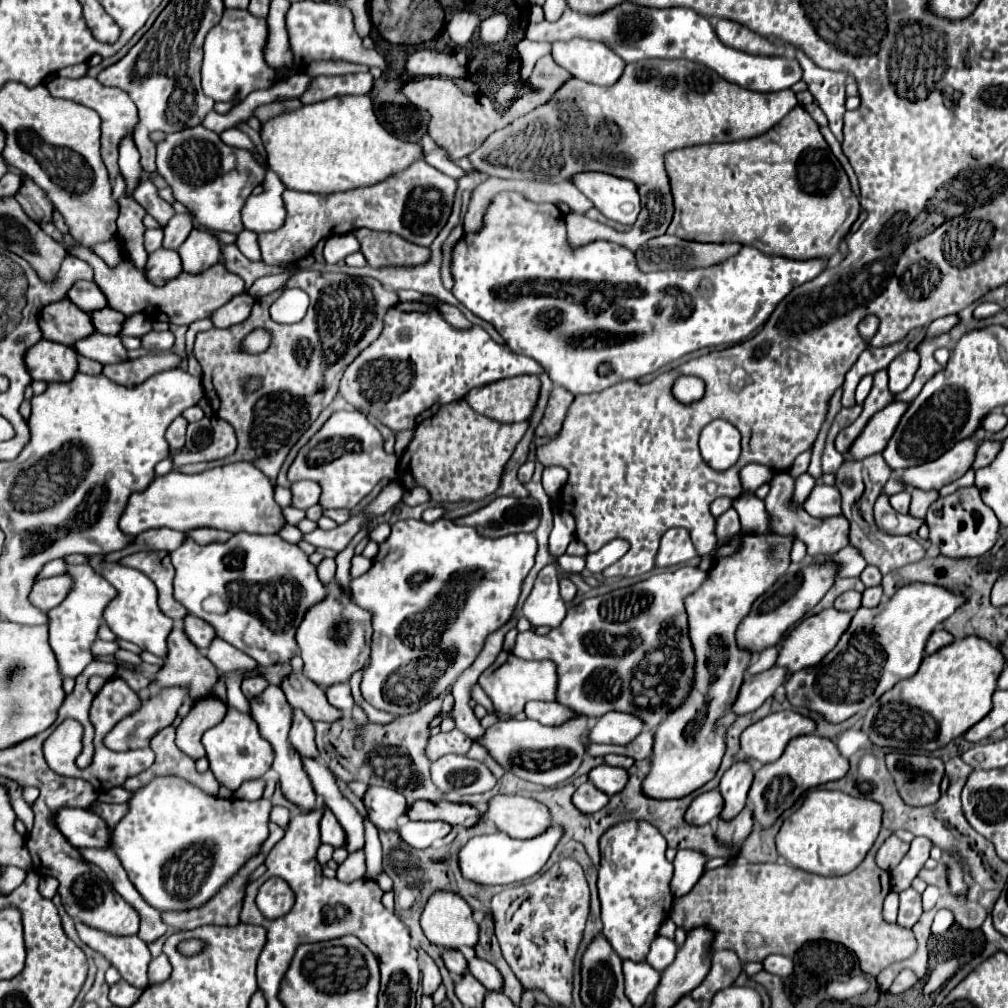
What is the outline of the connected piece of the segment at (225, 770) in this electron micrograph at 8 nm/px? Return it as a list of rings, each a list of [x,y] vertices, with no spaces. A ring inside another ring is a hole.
[[[229,707],[225,719],[219,725],[215,725],[213,729],[209,729],[203,735],[203,745],[207,749],[211,773],[215,775],[219,785],[223,785],[231,791],[237,791],[245,781],[263,777],[273,763],[271,743],[261,737],[259,727],[255,725],[255,721],[251,721],[249,715],[239,713],[233,707]]]

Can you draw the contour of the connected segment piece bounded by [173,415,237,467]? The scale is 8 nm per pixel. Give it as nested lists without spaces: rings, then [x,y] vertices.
[[[213,415],[211,425],[213,425],[213,443],[199,453],[177,453],[177,455],[173,455],[175,467],[185,465],[185,463],[201,463],[201,461],[223,459],[237,449],[235,431],[231,429],[231,425],[227,421],[221,421],[219,417]]]

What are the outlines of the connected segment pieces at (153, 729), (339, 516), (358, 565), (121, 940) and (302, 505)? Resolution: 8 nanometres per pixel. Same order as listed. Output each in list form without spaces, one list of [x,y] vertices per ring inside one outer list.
[[[181,687],[161,689],[149,701],[145,701],[137,713],[121,719],[105,737],[105,745],[111,751],[131,751],[149,747],[149,741],[177,717],[177,709],[187,695]]]
[[[329,509],[329,510],[324,510],[323,515],[333,519],[338,525],[340,525],[347,522],[350,519],[350,510]]]
[[[355,555],[351,561],[351,577],[359,577],[371,569],[371,559],[363,555]]]
[[[77,923],[77,933],[85,945],[101,953],[121,975],[137,989],[147,987],[147,967],[151,963],[151,953],[147,943],[137,935],[133,937],[113,937],[103,931],[91,929]]]
[[[315,481],[293,483],[291,491],[293,491],[293,507],[299,507],[299,509],[309,509],[311,505],[319,503],[319,497],[321,497],[321,487]]]

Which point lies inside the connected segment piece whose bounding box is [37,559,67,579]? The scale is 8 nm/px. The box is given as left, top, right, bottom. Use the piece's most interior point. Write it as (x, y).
(58, 566)

